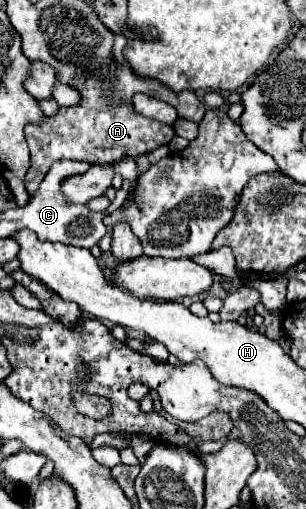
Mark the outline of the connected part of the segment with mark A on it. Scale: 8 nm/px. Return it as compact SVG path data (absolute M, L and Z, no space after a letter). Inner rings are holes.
M116 65L114 71L100 71L98 75L92 75L86 81L76 81L72 85L82 95L82 101L78 105L62 107L58 115L46 117L42 125L26 125L24 129L30 147L30 157L32 157L32 165L26 173L26 191L30 195L36 193L50 165L58 159L86 161L92 165L110 165L124 157L134 159L140 153L150 153L156 147L170 143L170 139L174 137L172 125L136 113L130 105L134 93L146 93L150 97L166 101L178 111L178 117L186 117L196 123L206 113L204 103L194 95L194 91L176 93L156 79L144 79L134 75L132 69L124 65Z

